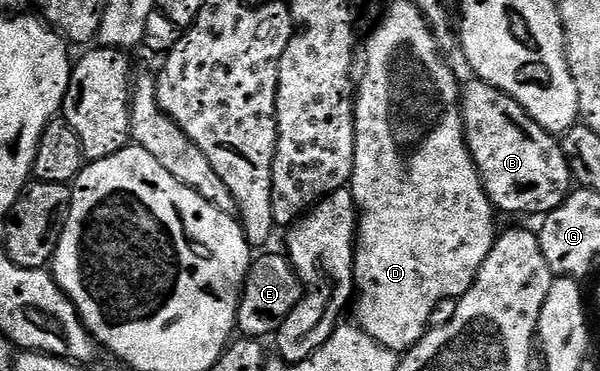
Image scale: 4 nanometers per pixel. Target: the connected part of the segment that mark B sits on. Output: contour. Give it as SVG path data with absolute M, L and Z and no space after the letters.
M465 81L462 86L460 111L464 117L464 139L468 141L468 151L484 181L484 191L493 207L504 214L537 214L543 216L558 208L567 200L574 189L572 170L564 155L563 145L557 135L544 130L509 94L503 94L489 82Z

